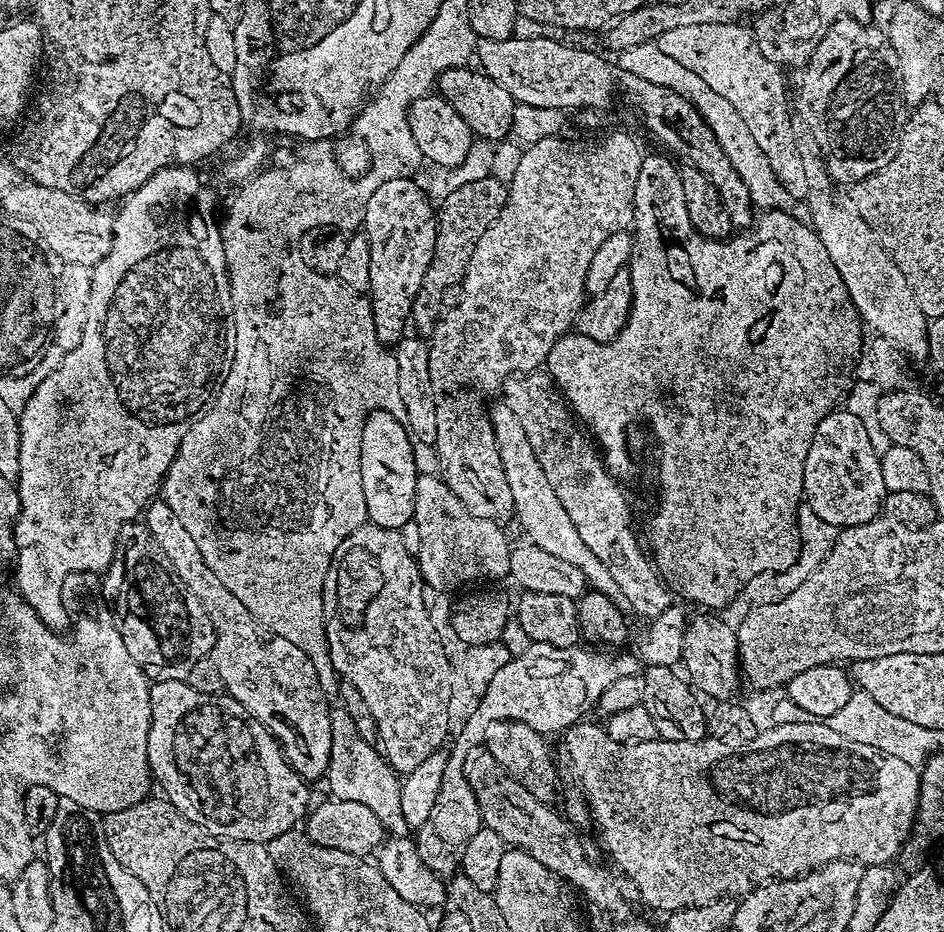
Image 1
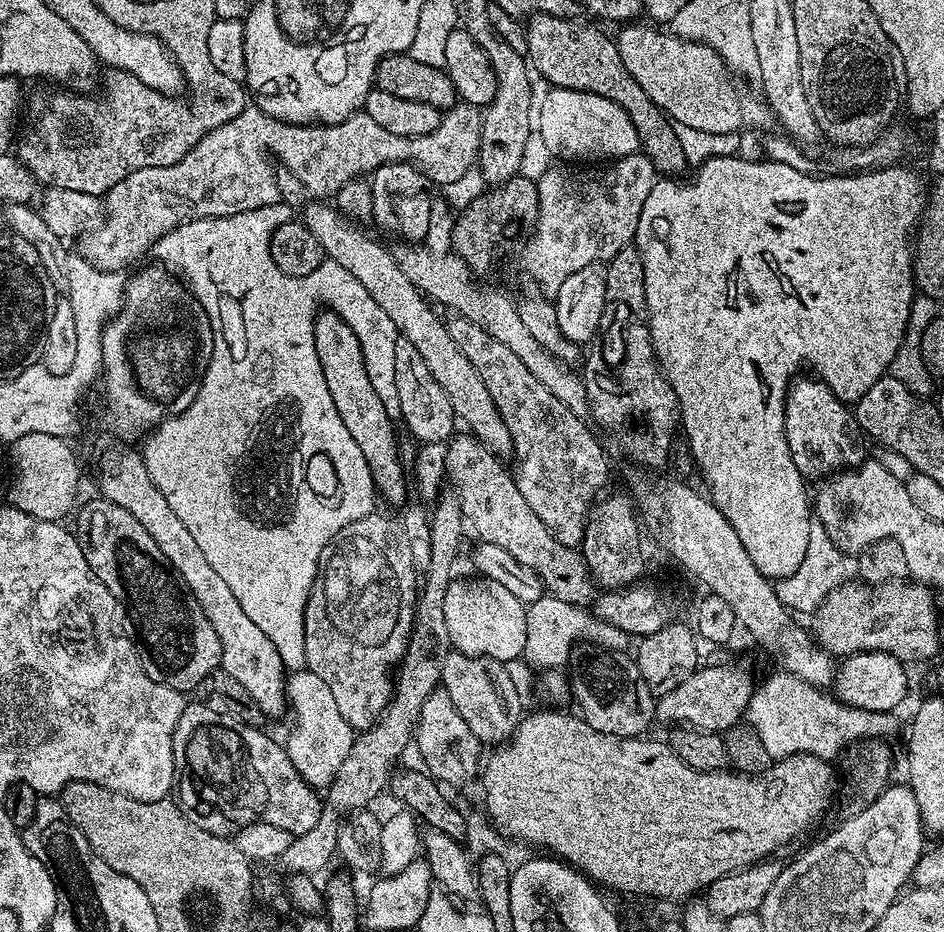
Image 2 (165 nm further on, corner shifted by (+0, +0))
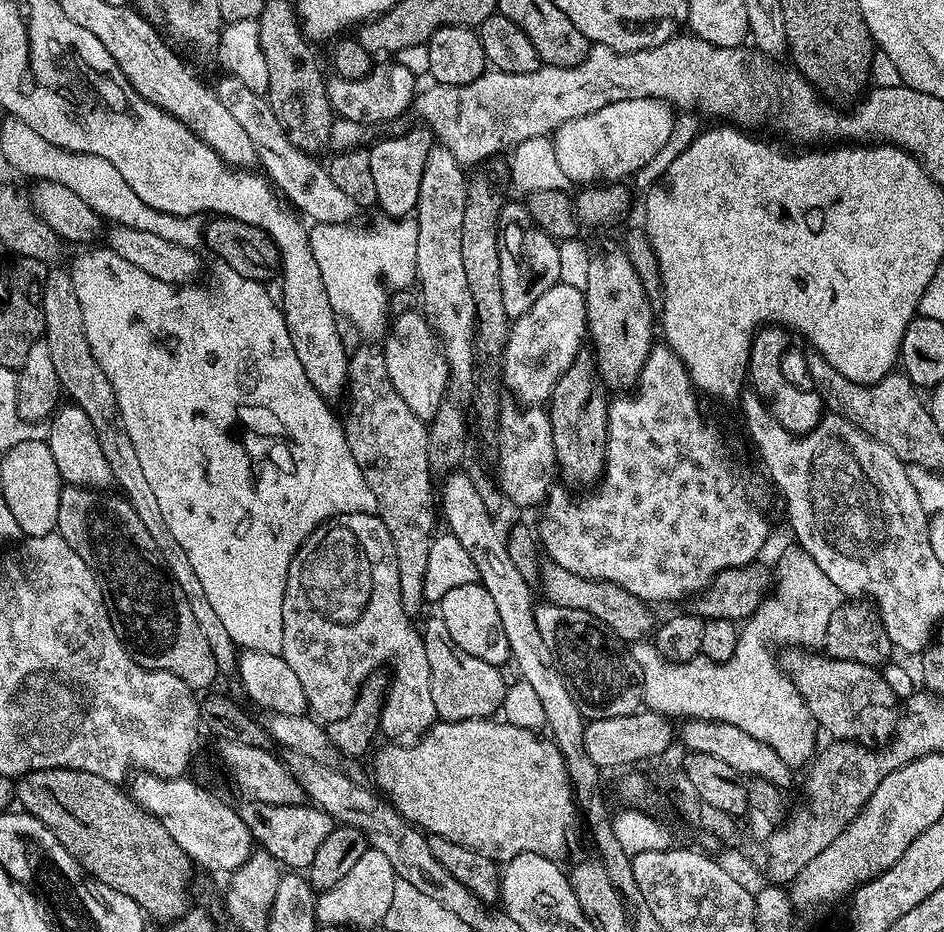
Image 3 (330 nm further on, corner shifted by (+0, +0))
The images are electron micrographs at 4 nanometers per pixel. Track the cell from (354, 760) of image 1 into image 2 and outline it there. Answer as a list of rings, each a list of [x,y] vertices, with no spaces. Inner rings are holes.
[[[307,670],[291,673],[287,677],[286,687],[290,716],[292,712],[292,733],[286,739],[290,762],[294,762],[294,770],[298,770],[309,786],[317,790],[327,789],[350,753],[354,730],[346,718],[342,718],[338,705],[334,703],[334,693],[326,682],[322,682],[322,678],[318,678],[318,674]]]

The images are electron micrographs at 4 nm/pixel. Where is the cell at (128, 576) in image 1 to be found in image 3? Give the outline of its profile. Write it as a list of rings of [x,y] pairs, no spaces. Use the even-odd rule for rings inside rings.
[[[65,487],[61,494],[61,504],[58,506],[55,531],[70,546],[70,550],[74,550],[78,554],[78,558],[82,558],[82,562],[86,562],[86,566],[90,566],[93,572],[102,574],[102,587],[106,593],[107,603],[110,605],[112,623],[115,624],[116,630],[120,634],[120,639],[124,641],[124,646],[134,658],[134,662],[138,662],[138,666],[149,668],[155,672],[174,674],[178,678],[182,678],[182,682],[186,682],[186,686],[193,690],[210,687],[215,682],[216,676],[218,677],[216,659],[214,654],[210,654],[210,642],[206,642],[206,638],[202,635],[202,626],[198,626],[198,622],[194,618],[194,610],[190,610],[190,602],[186,598],[182,586],[178,586],[178,582],[172,577],[172,573],[169,572],[167,564],[164,563],[158,546],[154,546],[154,538],[150,538],[150,530],[146,530],[146,526],[142,526],[142,518],[138,518],[138,514],[134,514],[134,510],[128,505],[127,499],[120,494],[117,494],[117,496],[108,495],[112,494],[105,494],[103,491],[91,488]]]

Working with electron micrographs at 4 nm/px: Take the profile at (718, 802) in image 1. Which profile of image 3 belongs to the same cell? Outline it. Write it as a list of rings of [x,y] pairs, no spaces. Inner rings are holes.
[[[500,718],[449,720],[447,722],[433,724],[423,736],[407,746],[392,746],[389,749],[389,752],[381,754],[380,761],[376,764],[376,778],[385,792],[383,792],[383,795],[387,797],[392,807],[408,823],[415,824],[417,828],[423,830],[425,833],[441,836],[450,842],[458,842],[478,854],[486,854],[486,858],[497,862],[510,861],[516,855],[520,855],[523,852],[544,855],[546,858],[555,861],[559,857],[559,852],[567,850],[568,827],[571,826],[572,819],[578,816],[578,808],[574,803],[573,787],[568,778],[564,756],[560,753],[559,746],[553,743],[551,739],[545,738],[543,740],[540,734],[537,734],[533,729],[519,728]]]

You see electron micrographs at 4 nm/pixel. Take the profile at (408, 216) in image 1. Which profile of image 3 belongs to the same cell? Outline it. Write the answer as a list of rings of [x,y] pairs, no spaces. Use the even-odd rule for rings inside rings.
[[[426,126],[412,128],[401,136],[380,140],[368,148],[370,170],[374,174],[374,186],[378,190],[376,204],[388,218],[404,218],[415,213],[418,190],[422,190],[422,170],[426,170],[426,158],[434,147],[434,137]]]

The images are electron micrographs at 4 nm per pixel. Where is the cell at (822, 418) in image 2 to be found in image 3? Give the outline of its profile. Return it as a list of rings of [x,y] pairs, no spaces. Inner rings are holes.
[[[765,326],[756,333],[756,337],[752,339],[746,380],[751,391],[767,404],[775,420],[787,432],[802,436],[818,426],[820,417],[826,412],[826,401],[821,393],[815,390],[807,392],[804,388],[795,388],[784,377],[784,368],[780,365],[780,355],[788,348],[788,336],[790,337],[789,329],[779,326]]]

